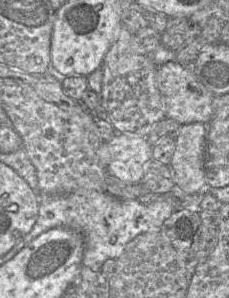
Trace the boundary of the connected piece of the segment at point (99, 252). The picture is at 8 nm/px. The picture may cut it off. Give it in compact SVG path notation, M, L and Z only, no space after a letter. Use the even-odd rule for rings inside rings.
M77 190L70 194L41 195L39 213L32 230L20 242L29 242L49 229L57 227L78 231L84 239L85 250L82 265L101 272L107 259L119 258L126 245L140 234L160 231L164 221L176 210L183 208L173 195L161 195L152 203L144 204L138 199L119 199L107 192Z

